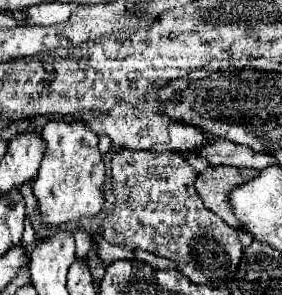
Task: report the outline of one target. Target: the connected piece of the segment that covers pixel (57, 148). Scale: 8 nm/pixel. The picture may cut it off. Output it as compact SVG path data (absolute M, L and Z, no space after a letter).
M48 121L40 137L46 141L46 151L38 177L32 183L32 193L38 201L42 225L48 229L62 229L66 225L80 225L80 221L96 217L104 209L104 179L106 169L98 151L98 137L76 121Z

